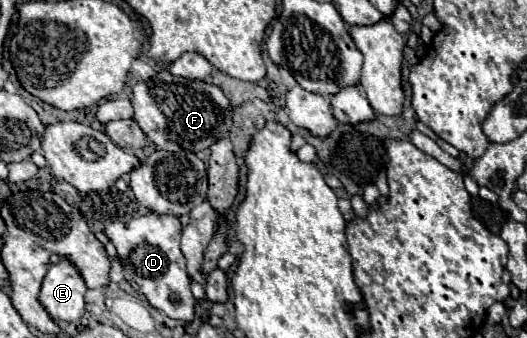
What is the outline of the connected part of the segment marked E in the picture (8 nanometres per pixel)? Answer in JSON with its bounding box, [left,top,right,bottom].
[40,256,86,322]

